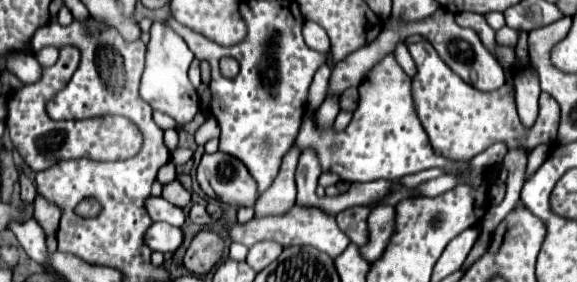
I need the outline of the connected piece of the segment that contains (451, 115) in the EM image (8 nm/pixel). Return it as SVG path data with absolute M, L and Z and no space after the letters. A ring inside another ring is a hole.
M411 43L409 53L417 65L417 75L413 79L417 115L429 135L433 149L445 159L469 161L471 157L475 157L475 153L481 153L495 141L507 141L509 149L525 143L529 151L541 143L555 143L561 113L557 101L551 95L541 93L537 123L533 129L525 131L519 121L513 91L509 89L509 85L503 85L503 89L497 89L495 93L483 93L471 87L443 63L431 43Z

